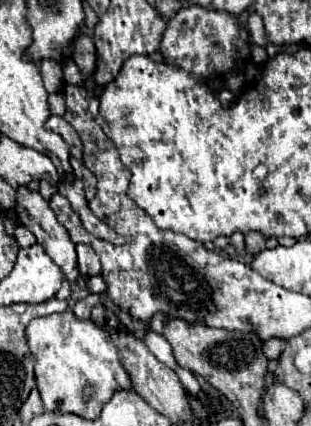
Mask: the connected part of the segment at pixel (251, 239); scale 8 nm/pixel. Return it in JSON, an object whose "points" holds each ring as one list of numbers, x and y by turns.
{"points":[[256,232,246,234,246,254,256,256,256,254,262,252,264,248,266,248,266,240,264,240,262,234,256,234]]}

